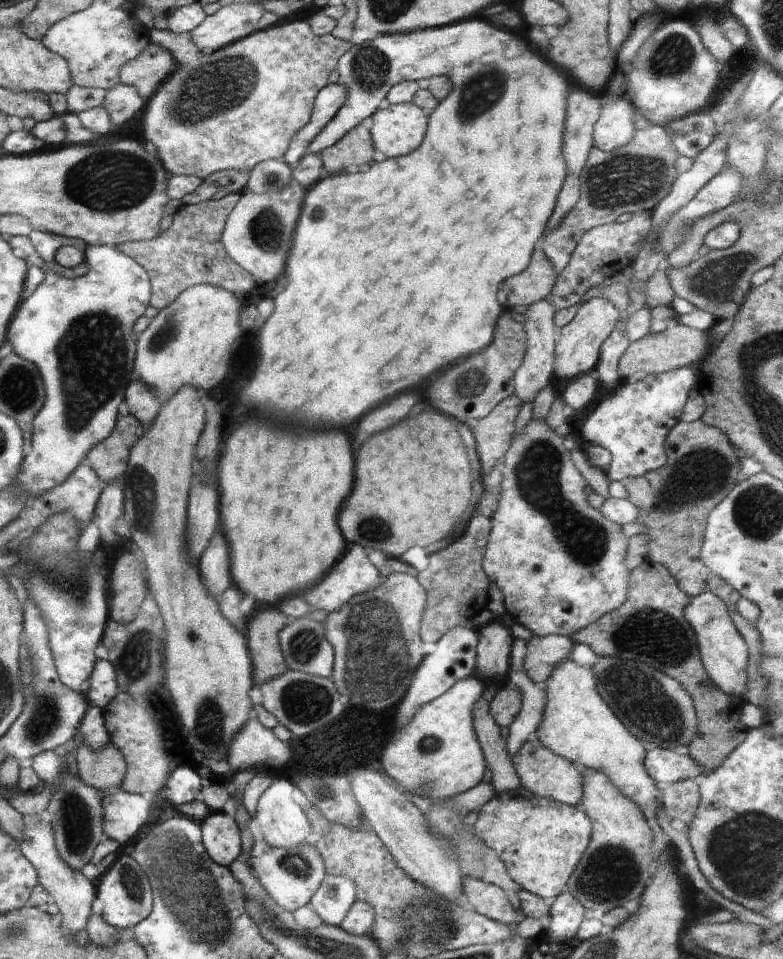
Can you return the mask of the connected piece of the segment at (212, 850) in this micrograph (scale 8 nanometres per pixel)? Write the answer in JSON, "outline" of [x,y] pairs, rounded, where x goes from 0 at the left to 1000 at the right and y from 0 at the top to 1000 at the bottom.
{"outline":[[[273,847],[255,858],[261,884],[276,901],[291,904],[308,895],[309,876],[299,853],[289,847]]]}

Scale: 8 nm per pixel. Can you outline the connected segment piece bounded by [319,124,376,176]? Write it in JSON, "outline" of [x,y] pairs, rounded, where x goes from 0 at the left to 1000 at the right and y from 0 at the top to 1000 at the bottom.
{"outline":[[[455,130],[421,154],[407,158],[418,184],[441,179],[444,173],[462,173],[476,167],[478,154],[474,138]]]}

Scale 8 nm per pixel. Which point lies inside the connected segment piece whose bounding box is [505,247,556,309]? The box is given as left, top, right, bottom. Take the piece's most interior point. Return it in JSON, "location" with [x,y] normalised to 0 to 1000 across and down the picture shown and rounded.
{"location":[685,294]}

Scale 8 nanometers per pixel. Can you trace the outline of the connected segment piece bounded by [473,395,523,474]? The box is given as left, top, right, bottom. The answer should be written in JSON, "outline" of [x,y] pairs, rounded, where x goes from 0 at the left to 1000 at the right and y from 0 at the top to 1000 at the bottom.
{"outline":[[[650,413],[635,421],[623,434],[607,442],[605,457],[608,457],[608,467],[618,490],[616,494],[633,487],[649,471],[654,453],[659,448],[659,434],[667,422],[662,413]]]}

